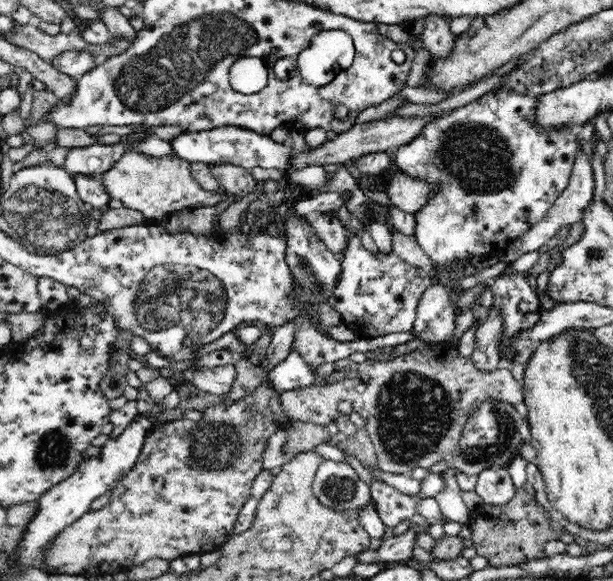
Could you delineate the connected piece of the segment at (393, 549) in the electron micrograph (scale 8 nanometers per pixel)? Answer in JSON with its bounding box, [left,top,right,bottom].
[357,523,429,563]

